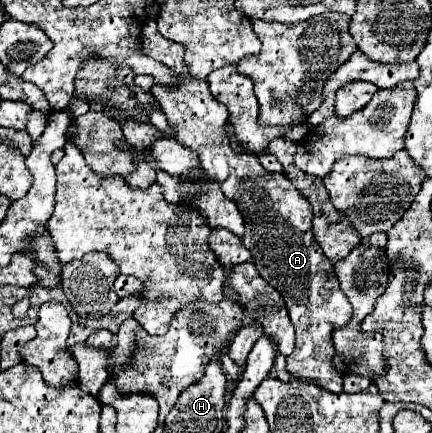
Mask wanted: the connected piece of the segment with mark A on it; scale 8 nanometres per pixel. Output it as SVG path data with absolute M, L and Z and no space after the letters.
M148 20L142 28L142 50L146 56L168 66L178 80L176 88L154 84L152 94L160 102L168 124L176 128L176 140L186 148L194 150L204 166L206 174L222 186L222 192L236 202L246 232L240 238L242 244L252 252L252 260L260 276L274 286L290 312L290 320L296 328L296 348L286 358L286 370L300 378L318 384L320 388L340 394L342 392L342 374L334 370L334 344L332 332L344 328L352 318L352 306L346 294L336 282L334 266L324 256L320 244L312 232L312 208L308 200L294 190L290 180L284 174L266 172L258 156L254 154L236 154L230 148L228 136L224 132L228 110L212 94L206 82L198 82L188 76L184 64L184 48L172 40L166 40L158 34L156 22Z

